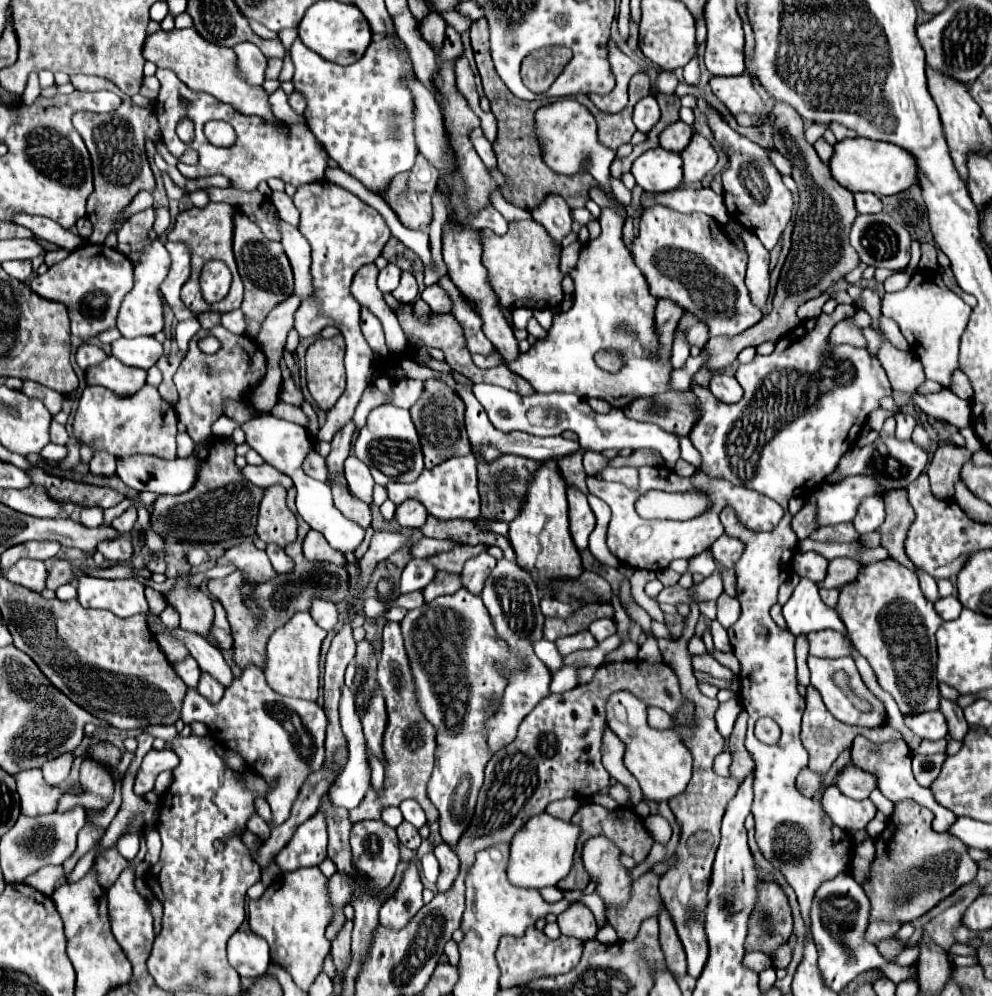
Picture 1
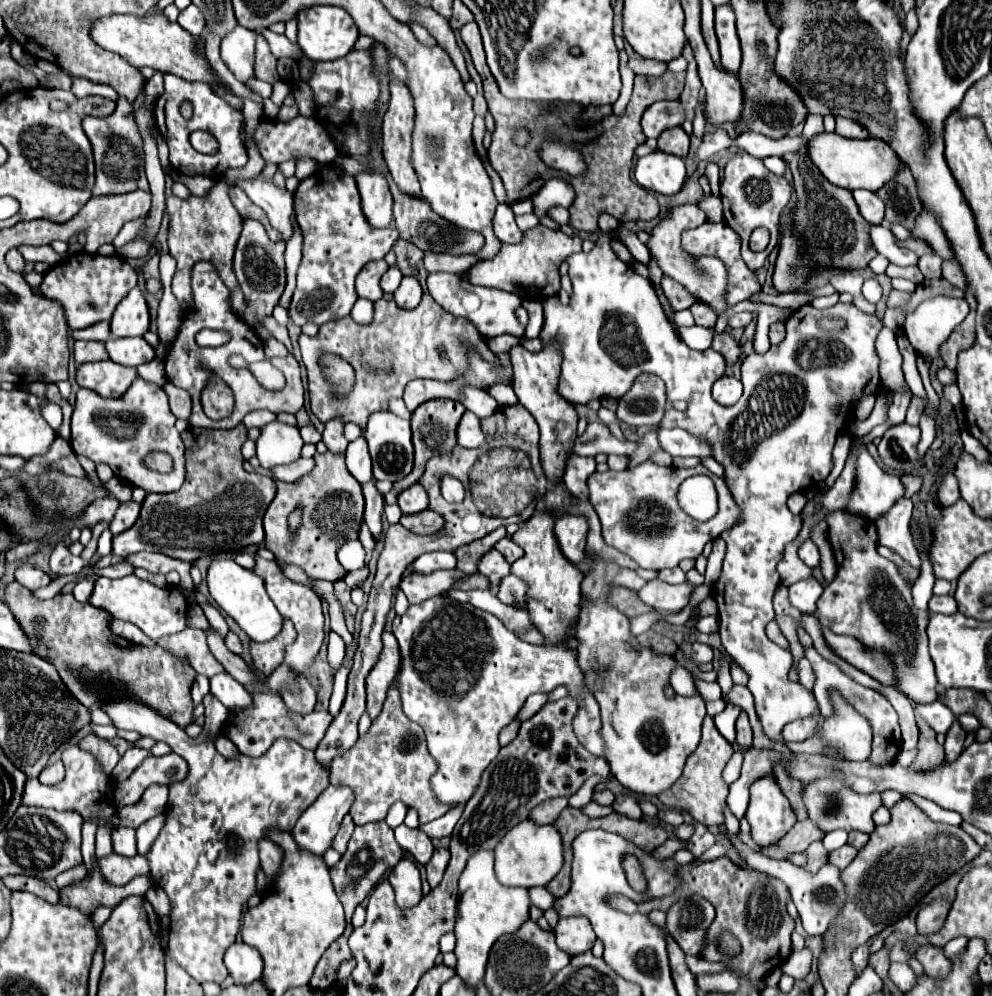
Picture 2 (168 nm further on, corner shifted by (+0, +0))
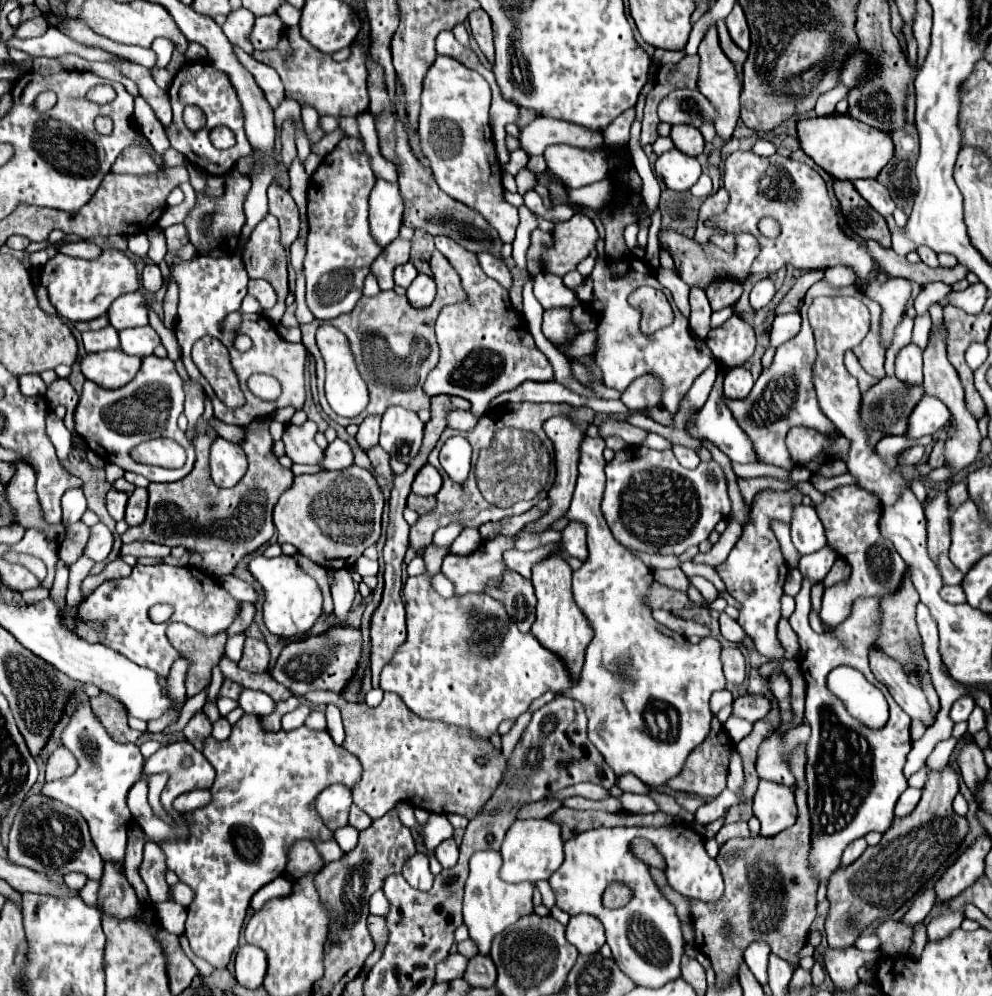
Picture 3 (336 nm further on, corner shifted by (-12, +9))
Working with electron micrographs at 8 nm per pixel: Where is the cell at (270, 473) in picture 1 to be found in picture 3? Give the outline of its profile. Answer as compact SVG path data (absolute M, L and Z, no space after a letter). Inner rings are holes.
M336 439L334 443L328 445L326 449L326 459L322 461L322 465L326 469L346 469L354 463L354 453L352 453L352 447L342 441L342 439Z

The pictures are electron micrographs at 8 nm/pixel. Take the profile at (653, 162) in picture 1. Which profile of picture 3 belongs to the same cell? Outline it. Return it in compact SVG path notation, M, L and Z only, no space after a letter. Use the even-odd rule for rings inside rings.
M672 149L656 159L656 175L672 191L688 191L700 177L702 169L696 157L688 157L678 149Z

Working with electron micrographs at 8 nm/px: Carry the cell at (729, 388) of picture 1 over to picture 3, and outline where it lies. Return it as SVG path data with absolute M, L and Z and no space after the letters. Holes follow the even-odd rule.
M734 367L726 373L724 395L728 399L744 399L752 391L754 379L746 367Z

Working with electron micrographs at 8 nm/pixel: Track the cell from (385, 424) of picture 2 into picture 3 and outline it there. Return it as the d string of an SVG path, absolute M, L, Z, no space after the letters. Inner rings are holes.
M390 407L382 415L380 445L392 457L400 459L402 463L410 463L422 445L422 429L424 423L416 413L404 407Z

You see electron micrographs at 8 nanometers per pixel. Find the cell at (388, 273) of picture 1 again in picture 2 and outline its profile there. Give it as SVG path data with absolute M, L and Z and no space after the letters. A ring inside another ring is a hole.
M390 266L388 272L382 276L382 290L394 292L400 286L400 280L402 280L402 272L396 266Z

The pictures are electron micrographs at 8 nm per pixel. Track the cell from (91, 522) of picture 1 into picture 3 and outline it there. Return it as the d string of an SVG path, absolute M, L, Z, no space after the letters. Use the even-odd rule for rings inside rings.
M96 523L90 529L88 545L84 547L84 555L92 561L104 561L112 549L112 533L104 523Z

